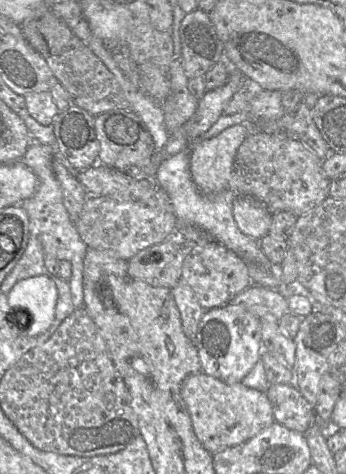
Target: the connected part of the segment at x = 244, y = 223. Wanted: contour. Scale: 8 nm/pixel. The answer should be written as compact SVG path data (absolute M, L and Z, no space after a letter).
M237 196L233 202L233 216L239 230L255 240L268 234L272 215L261 201L252 196Z

